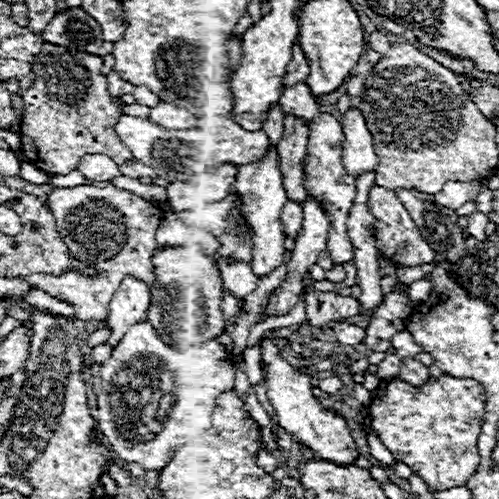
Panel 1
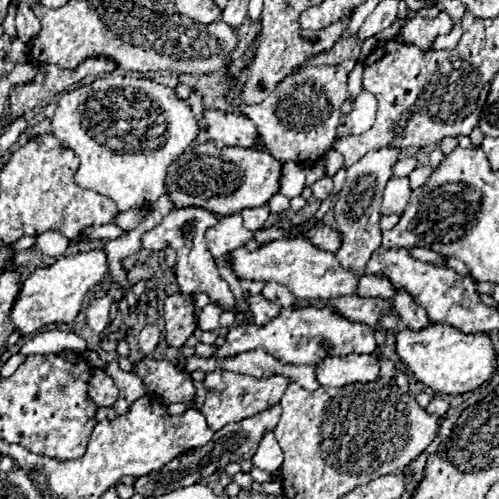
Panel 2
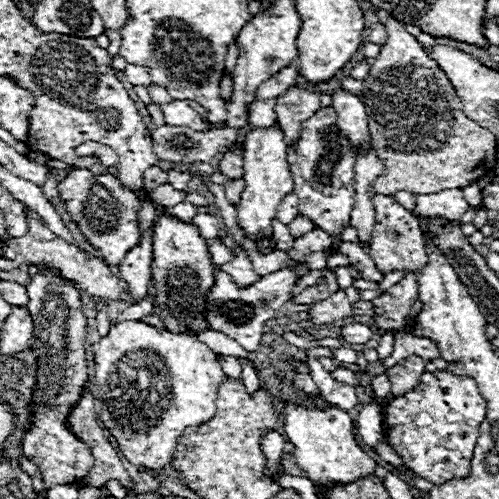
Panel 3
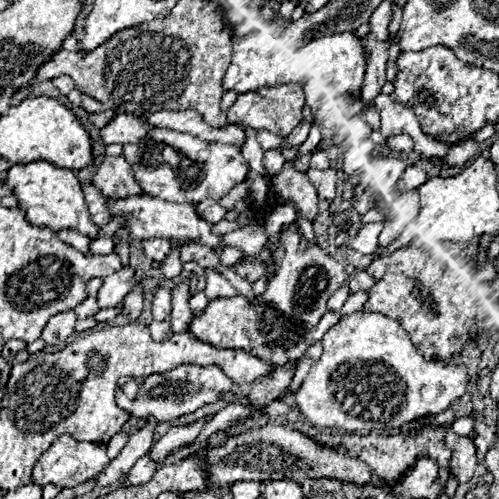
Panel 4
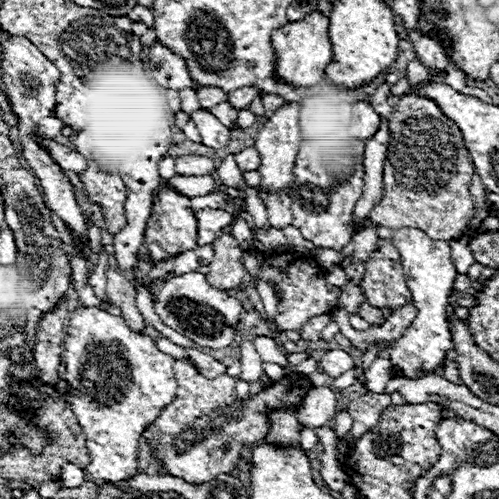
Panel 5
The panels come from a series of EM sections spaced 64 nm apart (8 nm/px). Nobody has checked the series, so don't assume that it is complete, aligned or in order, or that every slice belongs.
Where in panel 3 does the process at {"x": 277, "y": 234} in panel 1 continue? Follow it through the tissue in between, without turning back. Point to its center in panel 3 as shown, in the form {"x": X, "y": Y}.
{"x": 267, "y": 177}

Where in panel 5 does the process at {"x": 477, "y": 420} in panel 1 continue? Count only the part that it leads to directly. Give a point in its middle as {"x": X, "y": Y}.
{"x": 383, "y": 464}

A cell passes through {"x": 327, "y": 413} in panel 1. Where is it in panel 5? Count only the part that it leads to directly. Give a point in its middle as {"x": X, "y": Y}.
{"x": 285, "y": 496}

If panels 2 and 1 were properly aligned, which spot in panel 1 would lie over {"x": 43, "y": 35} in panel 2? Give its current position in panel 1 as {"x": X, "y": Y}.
{"x": 67, "y": 491}

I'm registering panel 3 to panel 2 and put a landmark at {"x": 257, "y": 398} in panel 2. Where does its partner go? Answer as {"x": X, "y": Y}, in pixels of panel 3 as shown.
{"x": 395, "y": 221}

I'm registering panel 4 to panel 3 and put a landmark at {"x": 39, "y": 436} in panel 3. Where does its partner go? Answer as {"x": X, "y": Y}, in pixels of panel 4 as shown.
{"x": 396, "y": 497}

